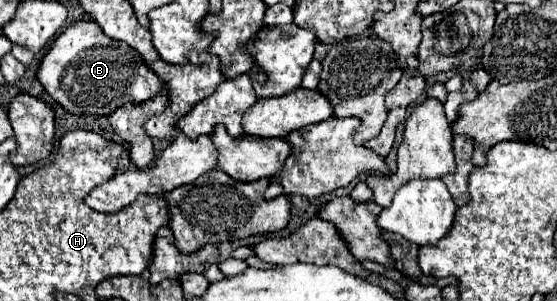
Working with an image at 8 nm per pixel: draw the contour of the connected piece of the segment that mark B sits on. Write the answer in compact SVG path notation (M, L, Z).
M91 19L71 23L43 57L37 77L49 95L75 115L111 115L125 103L143 103L153 95L167 95L169 85L129 47L109 39Z

